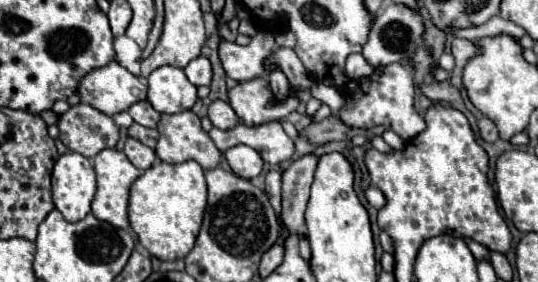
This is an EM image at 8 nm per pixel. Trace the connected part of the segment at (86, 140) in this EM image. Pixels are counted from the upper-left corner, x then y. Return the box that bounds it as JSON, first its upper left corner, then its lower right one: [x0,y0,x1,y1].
[58,104,118,158]

